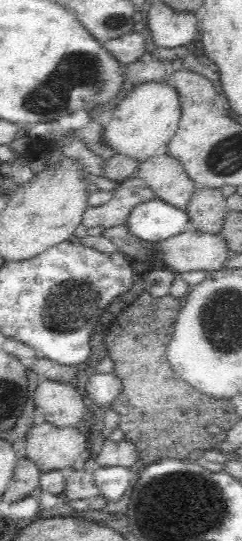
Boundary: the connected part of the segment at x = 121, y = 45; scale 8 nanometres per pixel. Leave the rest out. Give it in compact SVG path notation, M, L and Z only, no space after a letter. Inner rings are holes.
M134 32L113 41L107 41L103 47L118 65L131 69L146 54L146 42L144 36Z

